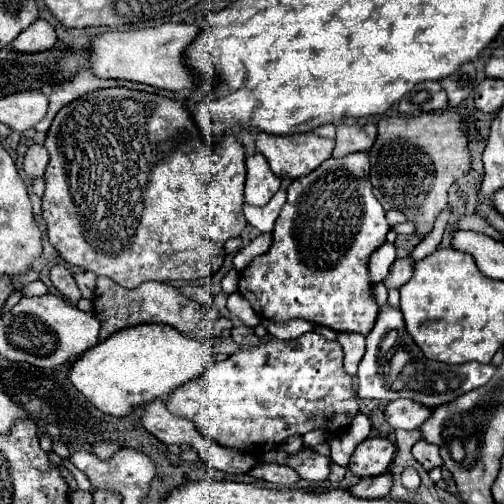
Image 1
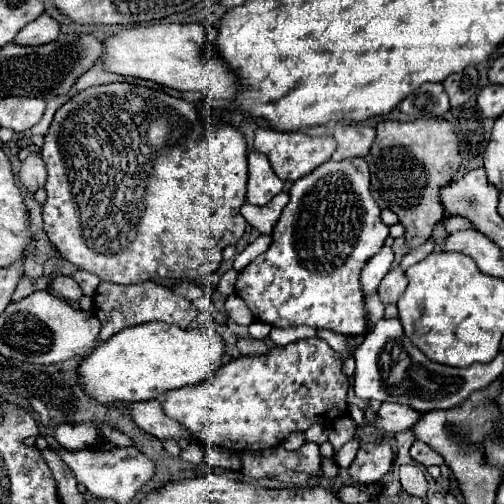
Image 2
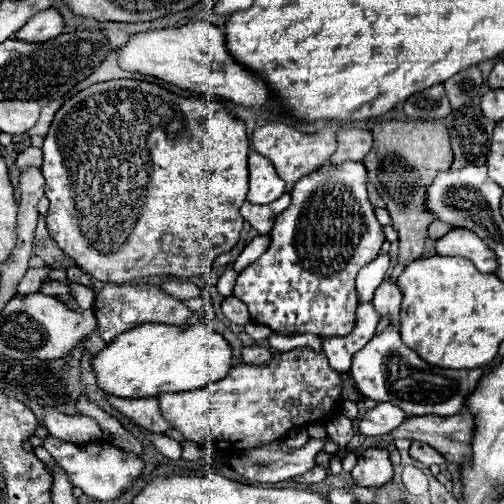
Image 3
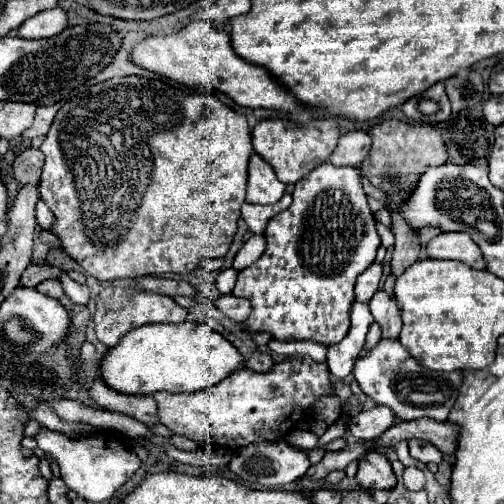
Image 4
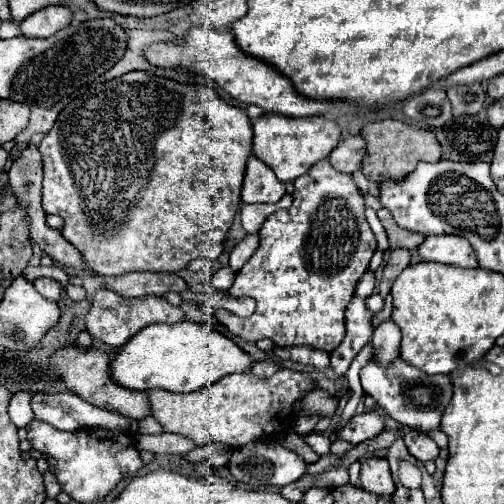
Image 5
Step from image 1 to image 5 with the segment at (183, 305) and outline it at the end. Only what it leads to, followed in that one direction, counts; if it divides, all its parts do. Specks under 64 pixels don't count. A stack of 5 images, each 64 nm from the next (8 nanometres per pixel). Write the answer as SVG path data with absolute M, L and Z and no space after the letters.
M100 288L94 292L92 296L92 304L90 310L84 318L86 322L86 330L100 342L112 346L112 348L122 348L136 332L140 332L142 328L154 324L154 322L180 322L184 320L184 314L178 306L168 304L162 296L140 296L140 298L124 298L112 290Z

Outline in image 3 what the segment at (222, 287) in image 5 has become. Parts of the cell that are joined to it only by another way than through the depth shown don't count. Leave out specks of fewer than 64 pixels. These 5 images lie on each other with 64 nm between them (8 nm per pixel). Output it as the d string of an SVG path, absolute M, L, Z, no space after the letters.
M226 268L224 270L224 274L220 276L220 280L218 280L218 292L222 294L222 296L230 296L232 294L232 290L234 290L234 284L236 284L236 270L234 268Z

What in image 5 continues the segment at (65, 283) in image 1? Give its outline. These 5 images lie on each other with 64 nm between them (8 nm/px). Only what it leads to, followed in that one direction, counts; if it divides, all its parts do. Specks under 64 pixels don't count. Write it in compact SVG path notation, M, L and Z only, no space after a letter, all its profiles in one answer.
M36 278L34 280L34 288L50 302L58 302L60 300L62 286L56 280L52 280L52 278Z

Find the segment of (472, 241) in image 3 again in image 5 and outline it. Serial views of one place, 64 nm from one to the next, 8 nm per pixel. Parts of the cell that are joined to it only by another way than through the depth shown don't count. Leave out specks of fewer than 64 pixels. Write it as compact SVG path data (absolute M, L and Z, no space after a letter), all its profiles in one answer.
M428 236L416 248L420 260L450 264L460 268L476 268L476 256L472 246L462 236Z

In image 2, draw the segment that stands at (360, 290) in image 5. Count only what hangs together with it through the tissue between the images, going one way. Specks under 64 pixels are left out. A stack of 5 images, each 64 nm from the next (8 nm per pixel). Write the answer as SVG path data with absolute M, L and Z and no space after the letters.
M382 246L382 250L362 268L360 288L362 288L364 296L370 296L372 292L376 292L378 284L382 282L382 278L386 276L386 272L390 270L392 260L394 260L392 248L390 246Z

